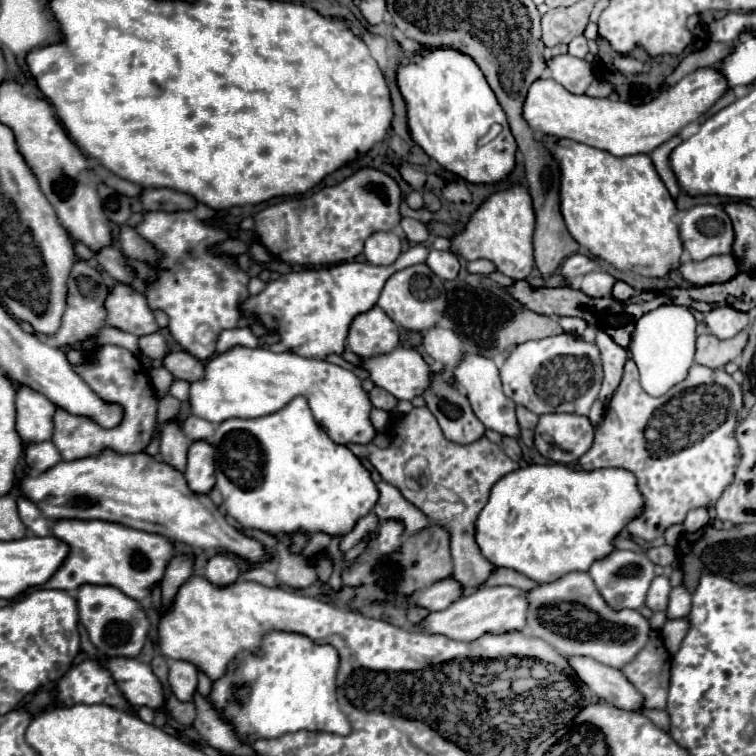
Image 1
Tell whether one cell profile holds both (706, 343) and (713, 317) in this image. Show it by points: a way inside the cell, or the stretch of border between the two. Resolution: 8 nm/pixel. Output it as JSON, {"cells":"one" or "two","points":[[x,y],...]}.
{"cells":"two","points":[[707,330],[721,340],[728,340],[747,329]]}

